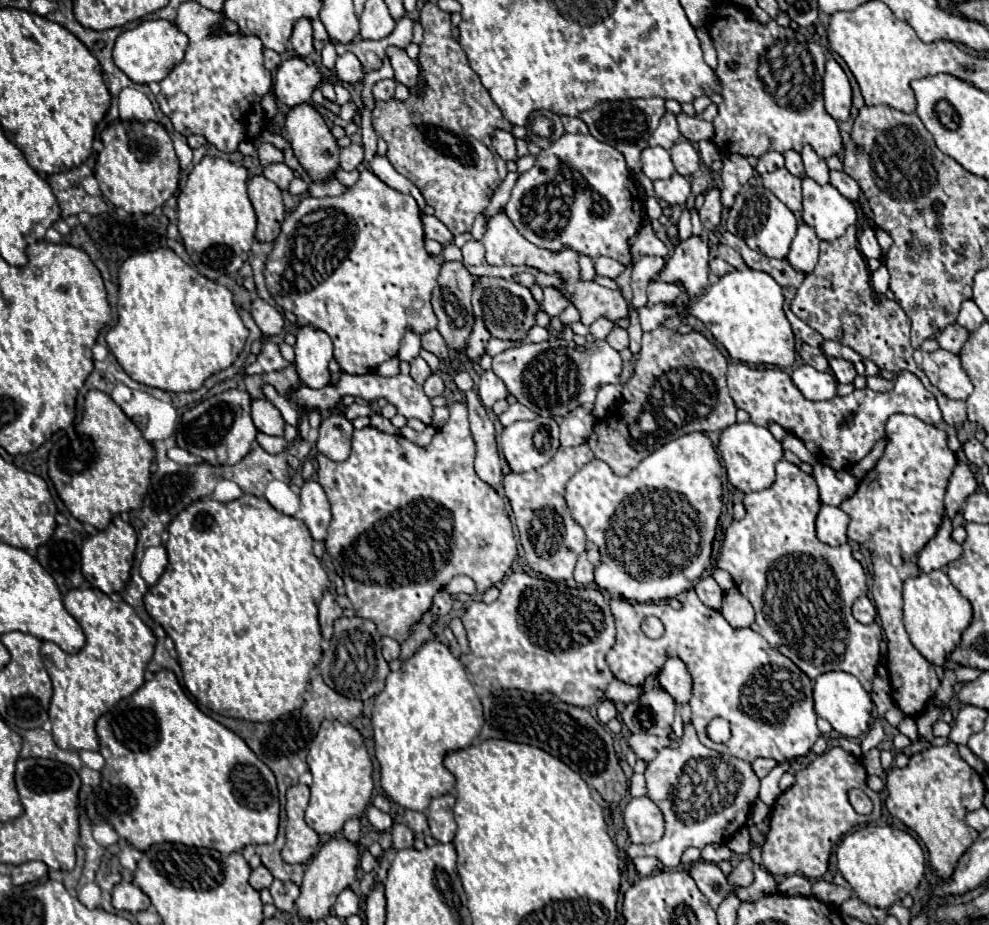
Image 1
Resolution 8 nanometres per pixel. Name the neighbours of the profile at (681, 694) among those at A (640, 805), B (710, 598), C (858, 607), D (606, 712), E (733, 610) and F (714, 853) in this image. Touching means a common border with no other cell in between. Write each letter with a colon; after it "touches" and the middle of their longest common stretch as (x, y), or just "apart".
A: apart
B: apart
C: apart
D: apart
E: apart
F: apart

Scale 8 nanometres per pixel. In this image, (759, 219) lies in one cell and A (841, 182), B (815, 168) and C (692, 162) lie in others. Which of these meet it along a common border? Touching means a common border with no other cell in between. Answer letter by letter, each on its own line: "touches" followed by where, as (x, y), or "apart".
A: apart
B: apart
C: apart

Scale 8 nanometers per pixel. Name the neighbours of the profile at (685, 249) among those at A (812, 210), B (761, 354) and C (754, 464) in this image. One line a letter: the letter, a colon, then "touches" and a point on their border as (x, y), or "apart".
A: apart
B: touches (702, 293)
C: apart

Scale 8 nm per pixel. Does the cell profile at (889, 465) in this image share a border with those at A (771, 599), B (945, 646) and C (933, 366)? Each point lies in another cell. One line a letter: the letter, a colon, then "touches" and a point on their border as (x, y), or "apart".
A: touches (868, 582)
B: touches (904, 623)
C: apart

